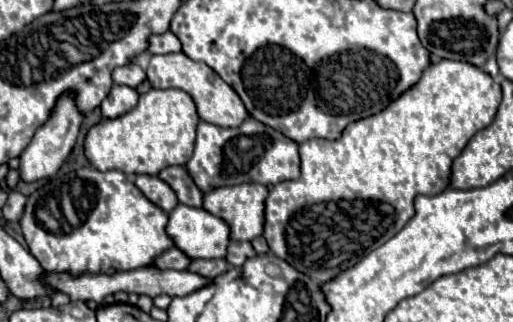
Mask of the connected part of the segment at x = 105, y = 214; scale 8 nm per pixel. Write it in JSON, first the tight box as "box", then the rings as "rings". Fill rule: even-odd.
{"box":[20,166,174,276],"rings":[[[92,166],[90,168],[80,168],[76,172],[70,172],[70,174],[62,176],[62,182],[58,178],[56,180],[56,190],[52,194],[47,194],[53,188],[52,182],[52,184],[47,184],[47,186],[32,194],[30,200],[28,200],[26,212],[20,220],[22,234],[26,238],[30,254],[48,272],[76,272],[76,276],[80,276],[80,272],[108,272],[108,270],[128,272],[128,270],[152,266],[152,260],[156,260],[156,256],[160,256],[160,252],[166,252],[168,248],[174,246],[172,238],[166,234],[168,214],[162,208],[156,208],[156,204],[152,204],[148,198],[144,198],[144,194],[134,186],[134,182],[130,182],[126,178],[126,174],[120,172],[120,170],[100,172]],[[43,196],[44,202],[54,202],[54,200],[58,202],[58,210],[64,218],[62,228],[58,232],[50,232],[36,218],[36,204]]]}

